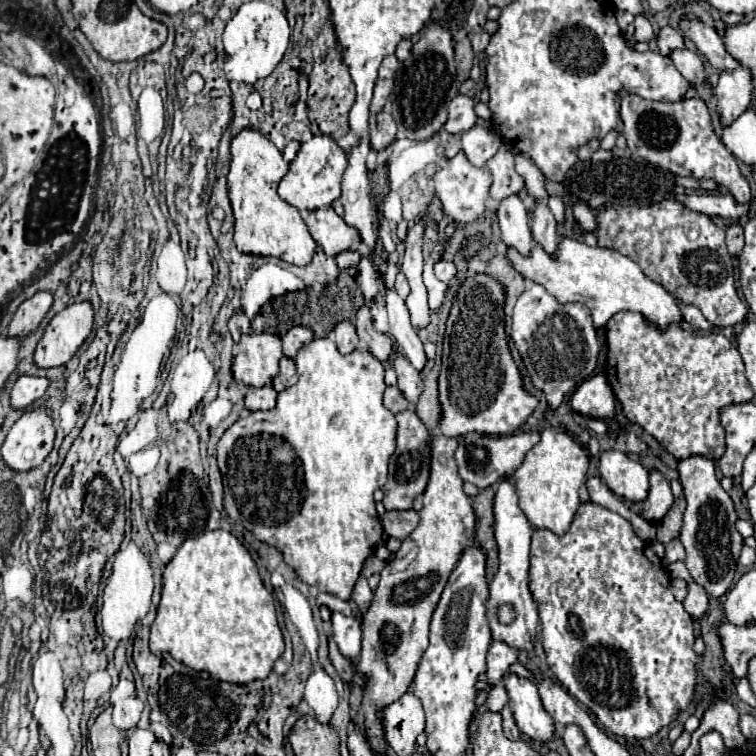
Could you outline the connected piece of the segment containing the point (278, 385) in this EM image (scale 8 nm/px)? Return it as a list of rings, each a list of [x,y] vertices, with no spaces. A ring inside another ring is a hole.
[[[282,357],[280,359],[280,373],[274,377],[274,389],[276,391],[284,391],[288,387],[292,387],[294,383],[298,381],[298,375],[296,375],[296,367],[294,367],[294,361],[288,359],[288,357]]]

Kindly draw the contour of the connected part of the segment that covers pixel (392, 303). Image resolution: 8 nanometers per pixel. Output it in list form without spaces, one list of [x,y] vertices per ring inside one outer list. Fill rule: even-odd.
[[[380,277],[378,281],[380,281],[380,295],[384,297],[388,319],[390,319],[390,333],[396,339],[396,345],[398,345],[400,353],[418,371],[422,371],[424,365],[426,365],[426,355],[424,355],[422,341],[416,335],[416,329],[410,325],[410,317],[408,317],[408,309],[404,305],[404,299],[400,299],[394,289],[386,287],[384,277]]]

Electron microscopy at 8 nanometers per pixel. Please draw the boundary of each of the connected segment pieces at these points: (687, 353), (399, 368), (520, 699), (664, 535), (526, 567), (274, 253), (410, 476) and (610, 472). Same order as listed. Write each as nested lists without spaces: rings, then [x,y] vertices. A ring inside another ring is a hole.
[[[616,313],[606,325],[606,343],[606,377],[616,399],[622,405],[626,419],[648,431],[678,461],[692,455],[702,455],[718,461],[726,451],[726,433],[720,425],[722,409],[754,399],[750,383],[744,377],[744,363],[738,349],[720,333],[692,335],[684,329],[658,333],[658,329],[650,329],[650,325],[646,325],[646,321],[638,317],[638,313]]]
[[[400,353],[394,355],[392,363],[394,363],[394,369],[398,373],[398,389],[410,401],[410,405],[416,405],[420,395],[422,395],[422,391],[424,391],[424,383],[420,379],[418,371]]]
[[[510,675],[504,679],[504,685],[520,733],[534,743],[550,743],[554,739],[554,719],[542,709],[534,681]]]
[[[672,481],[672,493],[674,493],[674,505],[666,513],[666,517],[656,525],[658,535],[656,535],[654,543],[668,545],[672,539],[676,539],[680,535],[680,527],[682,527],[682,519],[684,519],[684,511],[686,511],[686,499],[684,499],[682,485],[678,481]]]
[[[504,475],[502,481],[498,483],[498,487],[496,487],[494,517],[496,517],[494,533],[496,533],[498,551],[500,551],[500,569],[490,583],[490,601],[486,603],[492,637],[508,643],[514,649],[528,651],[528,649],[532,649],[536,625],[540,623],[538,605],[536,605],[534,595],[530,591],[530,541],[532,541],[532,535],[534,535],[534,527],[528,523],[524,511],[518,505],[518,493],[516,493],[514,481],[512,481],[510,475]],[[500,605],[512,605],[514,607],[516,617],[514,617],[512,623],[500,623],[500,619],[498,619],[498,607]]]
[[[242,129],[230,145],[232,163],[228,171],[228,197],[234,211],[234,243],[238,251],[250,255],[278,257],[294,265],[308,265],[316,251],[306,223],[296,207],[290,207],[276,193],[280,179],[288,171],[288,163],[276,145],[258,129]]]
[[[412,409],[400,411],[396,415],[396,421],[398,421],[398,447],[390,459],[390,475],[384,485],[384,499],[382,499],[386,511],[412,509],[412,499],[424,493],[426,481],[430,475],[430,449],[428,449],[430,433],[428,429],[424,427],[420,417]]]
[[[610,449],[600,457],[600,477],[602,481],[626,501],[638,503],[646,501],[650,489],[650,473],[642,463],[628,457],[628,453]]]

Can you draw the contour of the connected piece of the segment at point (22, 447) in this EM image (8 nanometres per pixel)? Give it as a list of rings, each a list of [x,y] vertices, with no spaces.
[[[46,409],[24,413],[2,445],[2,459],[16,473],[36,469],[50,455],[54,437],[56,431]]]

